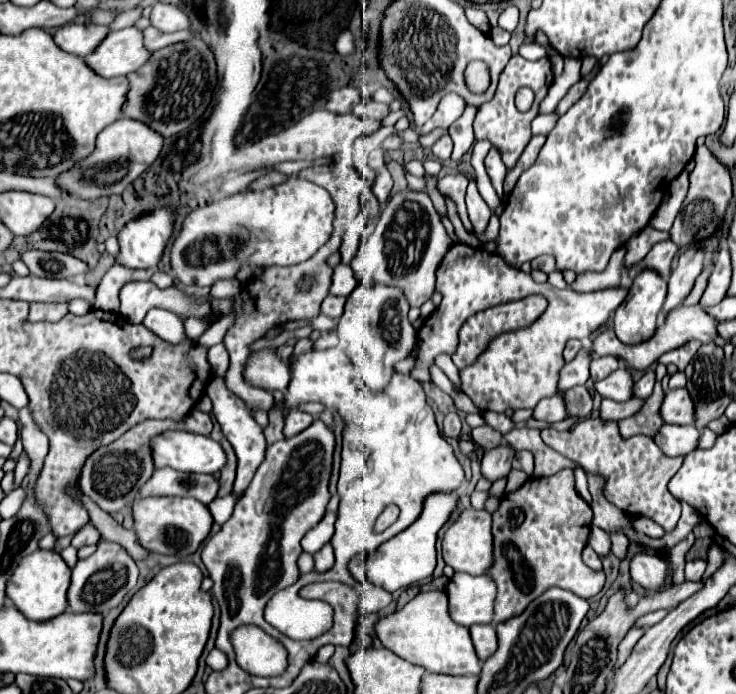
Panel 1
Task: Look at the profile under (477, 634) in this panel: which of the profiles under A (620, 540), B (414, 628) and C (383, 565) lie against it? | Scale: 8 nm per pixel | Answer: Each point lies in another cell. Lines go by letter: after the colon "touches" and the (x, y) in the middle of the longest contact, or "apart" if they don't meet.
A: apart
B: touches (474, 645)
C: apart

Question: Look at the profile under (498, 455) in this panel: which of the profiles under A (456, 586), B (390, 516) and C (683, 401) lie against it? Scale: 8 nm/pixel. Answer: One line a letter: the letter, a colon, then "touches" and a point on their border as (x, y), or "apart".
A: apart
B: apart
C: apart

